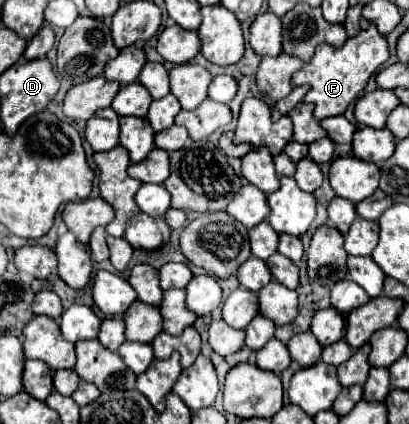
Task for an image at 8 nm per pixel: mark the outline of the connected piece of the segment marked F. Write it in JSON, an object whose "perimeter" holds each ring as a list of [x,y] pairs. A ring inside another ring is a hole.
{"perimeter":[[[362,19],[360,21],[360,33],[352,39],[348,39],[342,47],[332,45],[318,45],[314,57],[304,63],[304,67],[294,73],[292,83],[294,85],[310,85],[310,91],[306,93],[304,101],[314,103],[314,117],[318,121],[334,115],[342,115],[346,107],[364,91],[370,75],[388,61],[388,43],[384,35],[378,33],[376,25]]]}

